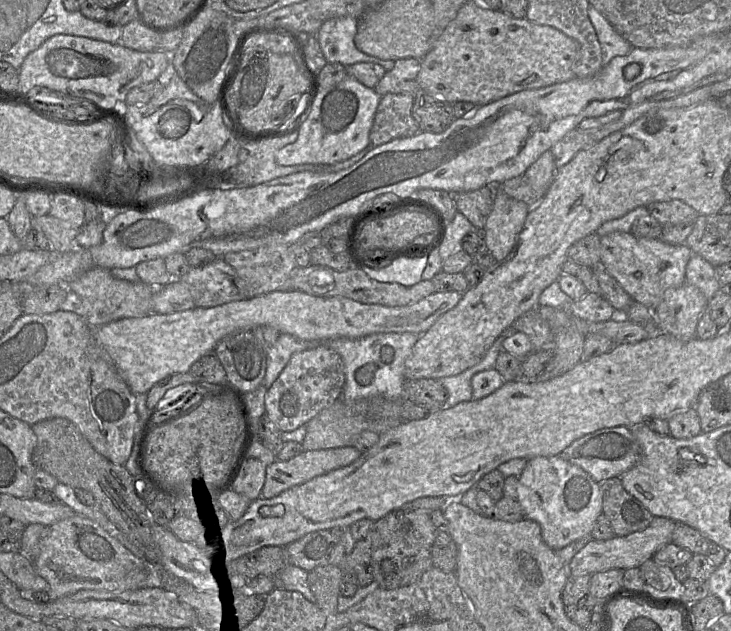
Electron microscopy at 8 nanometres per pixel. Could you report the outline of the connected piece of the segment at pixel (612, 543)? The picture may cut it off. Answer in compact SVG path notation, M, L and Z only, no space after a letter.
M654 517L651 524L642 531L627 536L614 536L608 540L594 540L591 538L567 565L569 575L592 575L612 569L639 568L644 562L653 558L660 548L672 542L675 524L676 522L670 518Z

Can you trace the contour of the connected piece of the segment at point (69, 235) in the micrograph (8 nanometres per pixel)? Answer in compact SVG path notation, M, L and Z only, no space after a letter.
M50 215L32 216L31 227L42 229L51 251L65 253L77 248L75 238L81 227L73 227L71 223Z

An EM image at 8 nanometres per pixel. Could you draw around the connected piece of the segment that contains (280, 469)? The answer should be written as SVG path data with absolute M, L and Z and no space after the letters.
M339 447L302 451L289 461L276 460L266 468L260 498L273 498L291 487L348 466L361 455L362 451L355 447Z

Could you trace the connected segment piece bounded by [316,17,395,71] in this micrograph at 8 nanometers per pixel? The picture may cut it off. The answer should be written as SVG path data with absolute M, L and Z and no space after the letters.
M353 17L333 18L325 21L316 33L327 63L350 66L356 63L374 63L390 71L395 64L392 60L381 60L369 56L355 46L358 19Z

